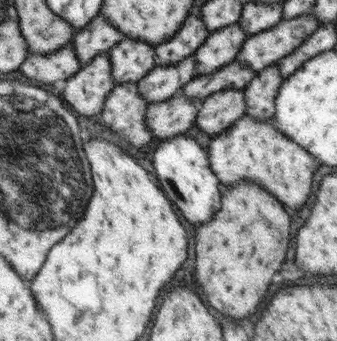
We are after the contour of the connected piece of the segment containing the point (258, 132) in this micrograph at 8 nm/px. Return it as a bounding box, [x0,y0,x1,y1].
[206,114,316,210]

